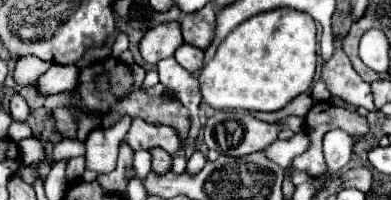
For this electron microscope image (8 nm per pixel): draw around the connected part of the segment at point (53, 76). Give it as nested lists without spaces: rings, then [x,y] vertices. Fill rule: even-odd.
[[[53,64],[49,68],[49,72],[39,80],[37,90],[43,96],[65,92],[65,90],[73,90],[77,86],[77,78],[79,78],[79,68],[77,66]]]

